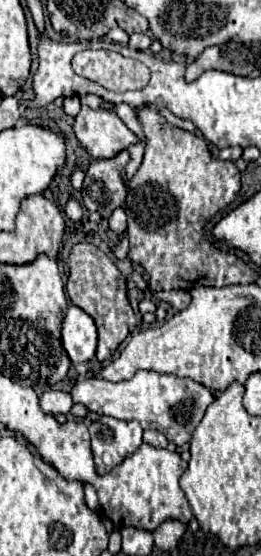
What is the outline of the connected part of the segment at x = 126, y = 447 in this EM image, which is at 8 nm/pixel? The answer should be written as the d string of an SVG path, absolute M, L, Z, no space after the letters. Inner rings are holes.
M100 416L90 426L90 440L92 440L92 454L98 468L98 474L106 474L108 470L116 468L128 454L134 454L142 446L142 428L136 420L116 420L110 416Z

